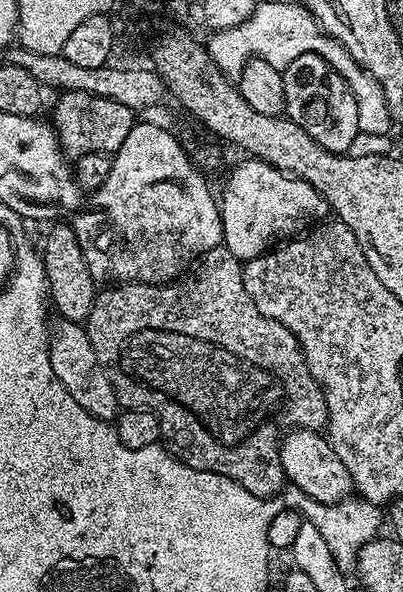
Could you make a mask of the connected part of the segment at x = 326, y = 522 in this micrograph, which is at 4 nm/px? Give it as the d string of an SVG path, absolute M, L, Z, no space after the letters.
M282 491L275 498L282 510L295 510L315 528L319 530L327 547L333 554L333 560L343 573L350 573L356 567L357 554L364 545L380 535L380 528L385 524L385 514L382 507L361 498L349 498L337 504L317 502L304 492L299 492L299 497L286 501L286 491Z

